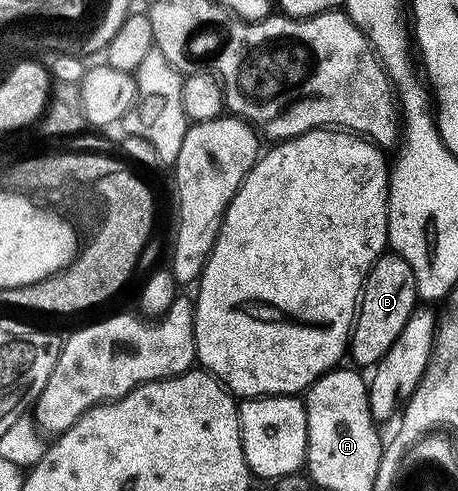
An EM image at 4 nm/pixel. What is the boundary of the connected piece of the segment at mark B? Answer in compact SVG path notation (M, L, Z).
M394 252L381 256L372 268L368 282L362 292L362 301L358 307L357 322L354 325L353 339L350 341L350 355L359 364L358 367L376 367L388 354L403 329L410 321L411 314L419 304L417 279L406 260Z

